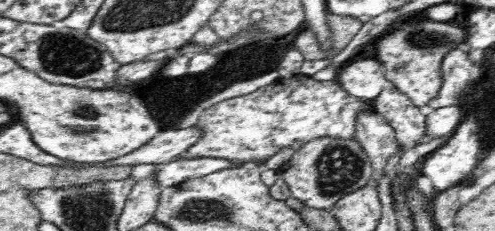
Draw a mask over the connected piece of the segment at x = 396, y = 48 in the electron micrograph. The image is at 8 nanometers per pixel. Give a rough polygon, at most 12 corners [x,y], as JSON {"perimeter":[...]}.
{"perimeter":[[452,21],[395,25],[371,46],[416,108],[444,82],[447,52],[465,42]]}

